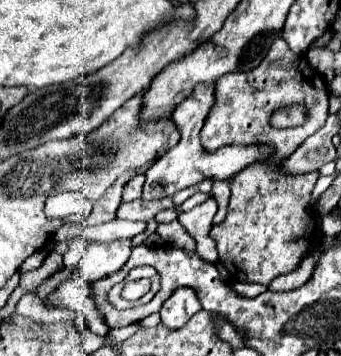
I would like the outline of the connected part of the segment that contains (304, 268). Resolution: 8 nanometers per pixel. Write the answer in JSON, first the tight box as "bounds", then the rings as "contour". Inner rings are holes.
{"bounds":[268,253,321,292],"contour":[[[321,253],[309,255],[309,257],[301,263],[301,269],[293,271],[293,273],[289,273],[289,275],[281,275],[275,278],[268,286],[268,289],[275,292],[286,292],[293,291],[293,289],[299,289],[301,285],[305,285],[305,283],[311,279],[313,269],[315,269],[319,257],[321,257]]]}

